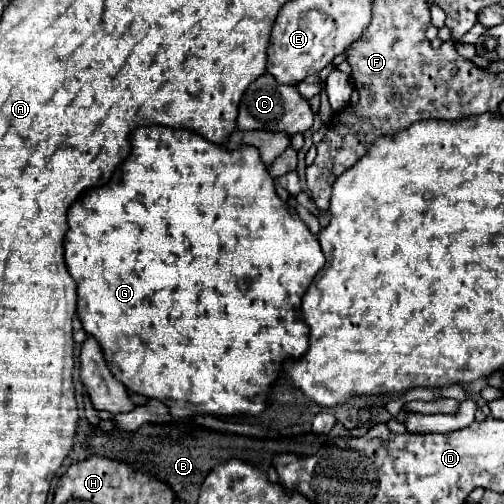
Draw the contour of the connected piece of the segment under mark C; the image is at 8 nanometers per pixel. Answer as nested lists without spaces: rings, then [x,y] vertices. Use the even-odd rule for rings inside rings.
[[[262,74],[254,80],[242,96],[240,114],[238,114],[238,130],[268,130],[268,132],[284,132],[288,136],[304,134],[314,122],[314,112],[310,110],[308,100],[304,100],[294,86],[278,84],[270,74]]]

